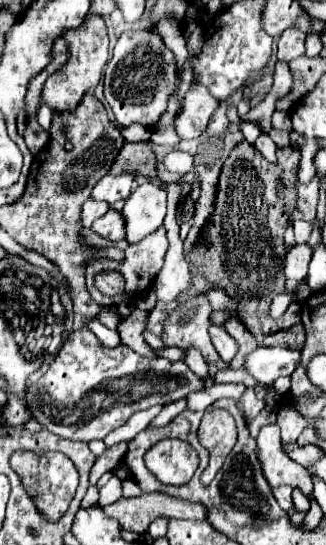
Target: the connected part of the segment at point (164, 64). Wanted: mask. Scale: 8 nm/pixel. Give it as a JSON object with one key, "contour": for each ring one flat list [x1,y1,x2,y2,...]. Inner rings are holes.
{"contour":[[125,31,117,39,113,55,105,69,105,99,113,109,119,125,141,123,145,127,155,127,157,119,165,113,169,95,173,93,177,79,177,61,171,49,165,47,157,31]]}

